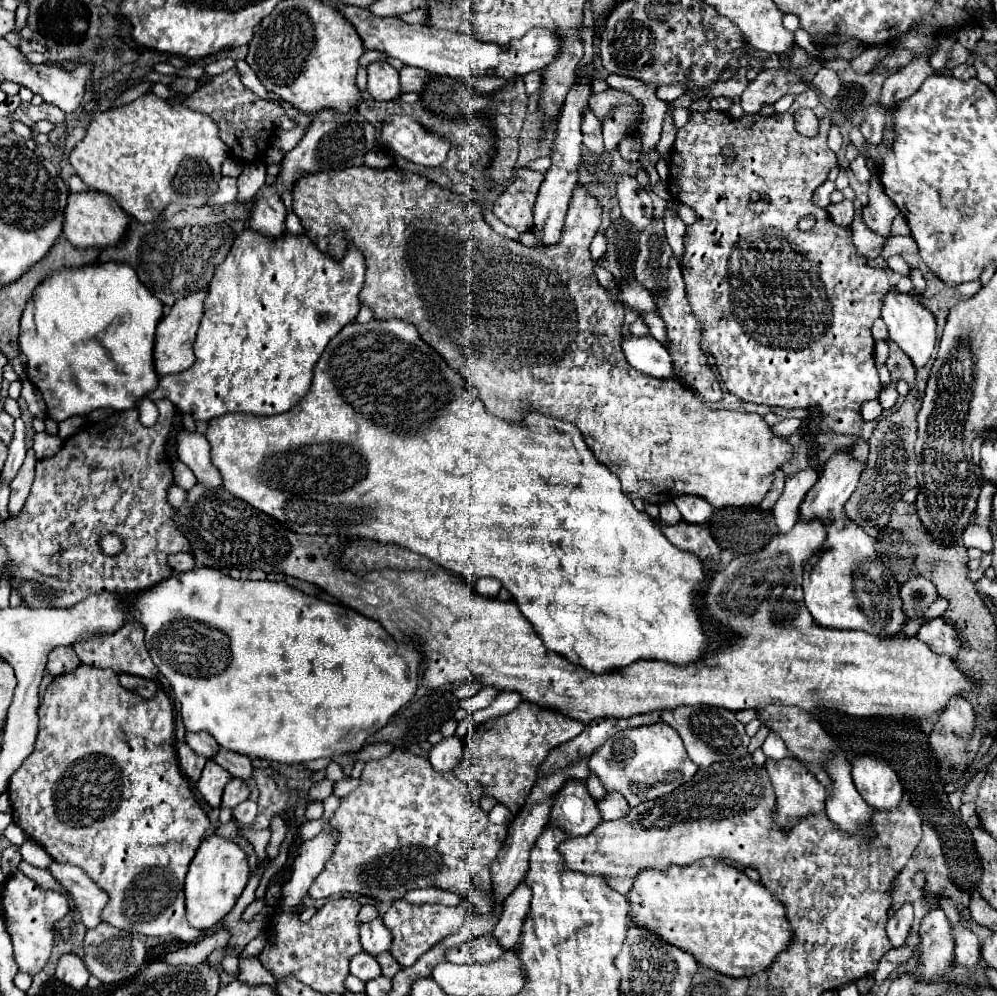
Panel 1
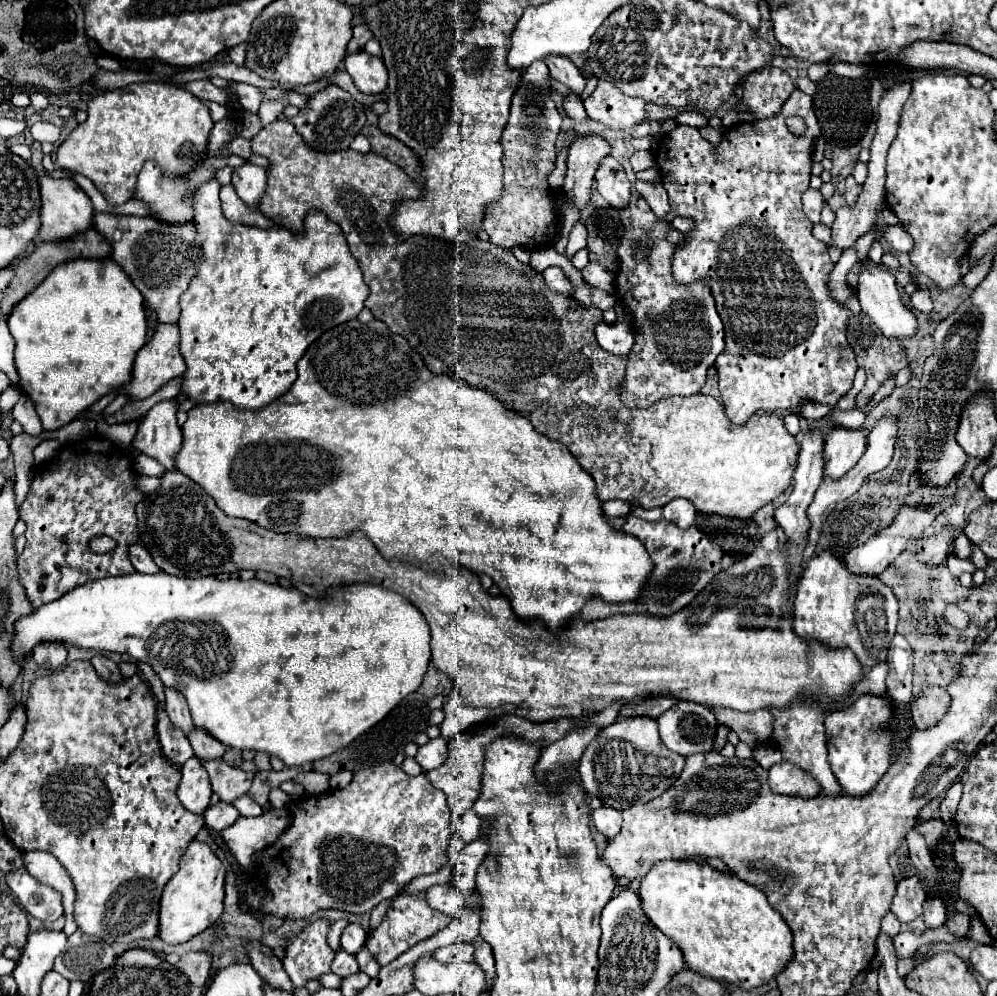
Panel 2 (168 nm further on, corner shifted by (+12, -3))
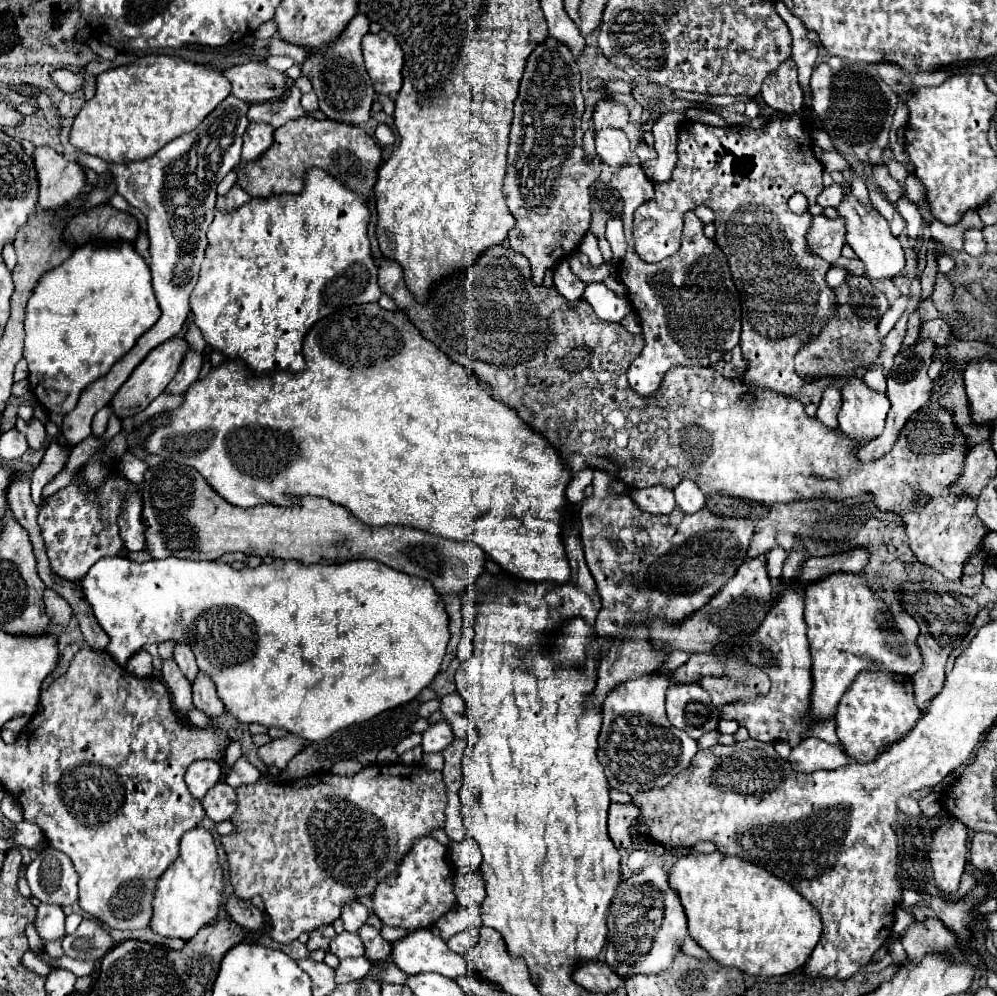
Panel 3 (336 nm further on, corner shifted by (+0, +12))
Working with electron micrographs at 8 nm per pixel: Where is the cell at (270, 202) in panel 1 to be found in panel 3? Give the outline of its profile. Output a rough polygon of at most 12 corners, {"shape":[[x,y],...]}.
{"shape":[[250,123],[242,161],[258,161],[274,143],[274,129]]}

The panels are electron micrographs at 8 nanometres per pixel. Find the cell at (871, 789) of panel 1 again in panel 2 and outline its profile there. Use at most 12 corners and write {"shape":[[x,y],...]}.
{"shape":[[864,694],[826,716],[842,790],[864,796],[890,768],[892,702]]}

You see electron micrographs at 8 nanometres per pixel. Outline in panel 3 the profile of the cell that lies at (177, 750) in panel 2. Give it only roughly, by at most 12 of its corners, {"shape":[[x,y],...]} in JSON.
{"shape":[[174,659],[164,661],[162,677],[174,709],[188,719],[192,685],[182,677]]}

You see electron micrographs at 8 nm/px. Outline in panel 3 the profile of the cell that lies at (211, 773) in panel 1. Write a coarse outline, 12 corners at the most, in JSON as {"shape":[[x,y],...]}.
{"shape":[[210,759],[186,771],[186,785],[196,799],[220,781],[222,767]]}

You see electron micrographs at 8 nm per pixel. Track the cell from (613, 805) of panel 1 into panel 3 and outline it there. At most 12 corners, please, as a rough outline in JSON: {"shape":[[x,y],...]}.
{"shape":[[612,803],[608,833],[616,847],[632,841],[634,805]]}

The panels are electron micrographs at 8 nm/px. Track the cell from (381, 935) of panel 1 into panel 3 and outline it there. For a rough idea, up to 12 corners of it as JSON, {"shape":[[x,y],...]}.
{"shape":[[358,901],[342,909],[346,931],[358,933],[370,911]]}

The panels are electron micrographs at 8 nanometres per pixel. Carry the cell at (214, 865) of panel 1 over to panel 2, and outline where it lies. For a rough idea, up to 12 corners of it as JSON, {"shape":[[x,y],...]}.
{"shape":[[192,840],[166,882],[158,938],[184,944],[222,914],[224,866]]}

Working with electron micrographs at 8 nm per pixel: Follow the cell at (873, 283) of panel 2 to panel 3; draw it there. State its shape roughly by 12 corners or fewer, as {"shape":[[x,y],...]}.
{"shape":[[854,195],[838,205],[846,243],[868,279],[892,279],[906,265],[900,241],[878,211]]}

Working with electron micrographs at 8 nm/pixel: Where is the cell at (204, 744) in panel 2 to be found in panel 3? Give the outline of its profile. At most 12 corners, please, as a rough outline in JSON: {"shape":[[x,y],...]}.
{"shape":[[198,673],[192,685],[194,707],[210,719],[224,715],[214,683]]}

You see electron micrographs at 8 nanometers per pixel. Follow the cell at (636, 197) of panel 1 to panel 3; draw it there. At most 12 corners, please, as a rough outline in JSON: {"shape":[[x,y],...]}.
{"shape":[[622,129],[596,133],[602,163],[622,169],[630,161],[630,143]]}

